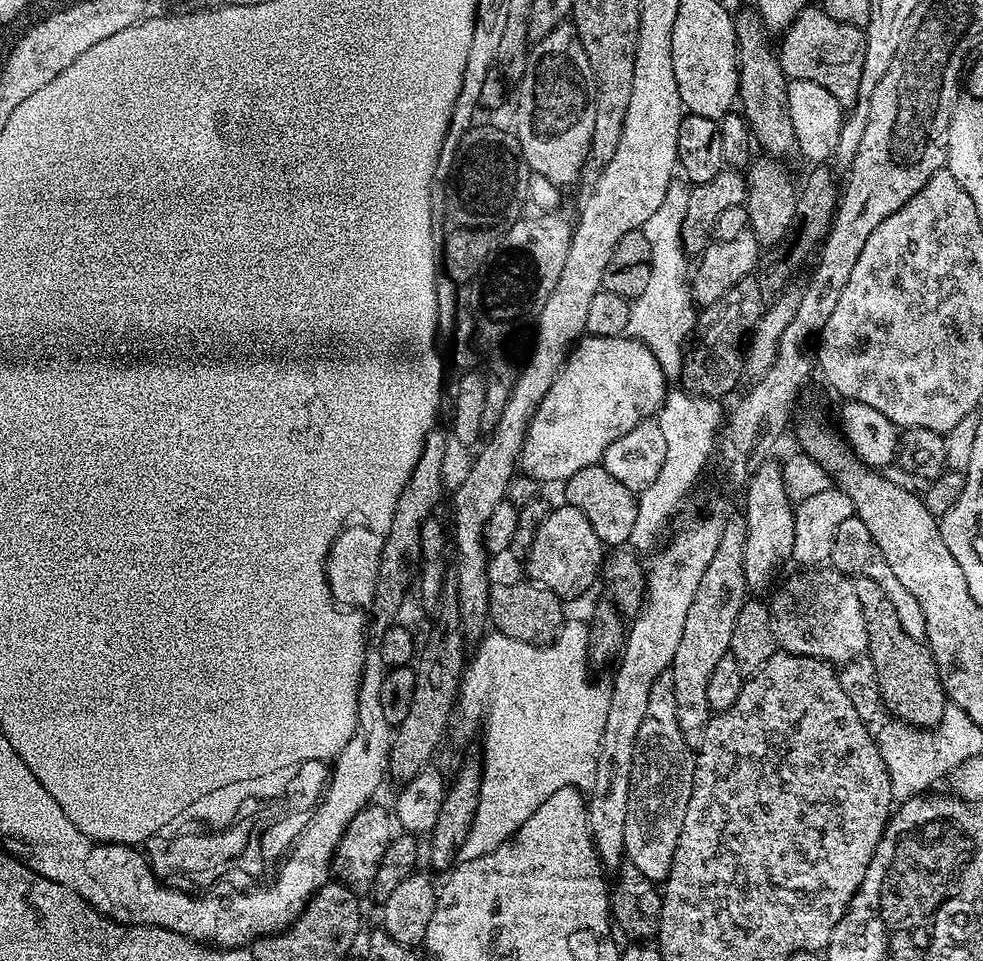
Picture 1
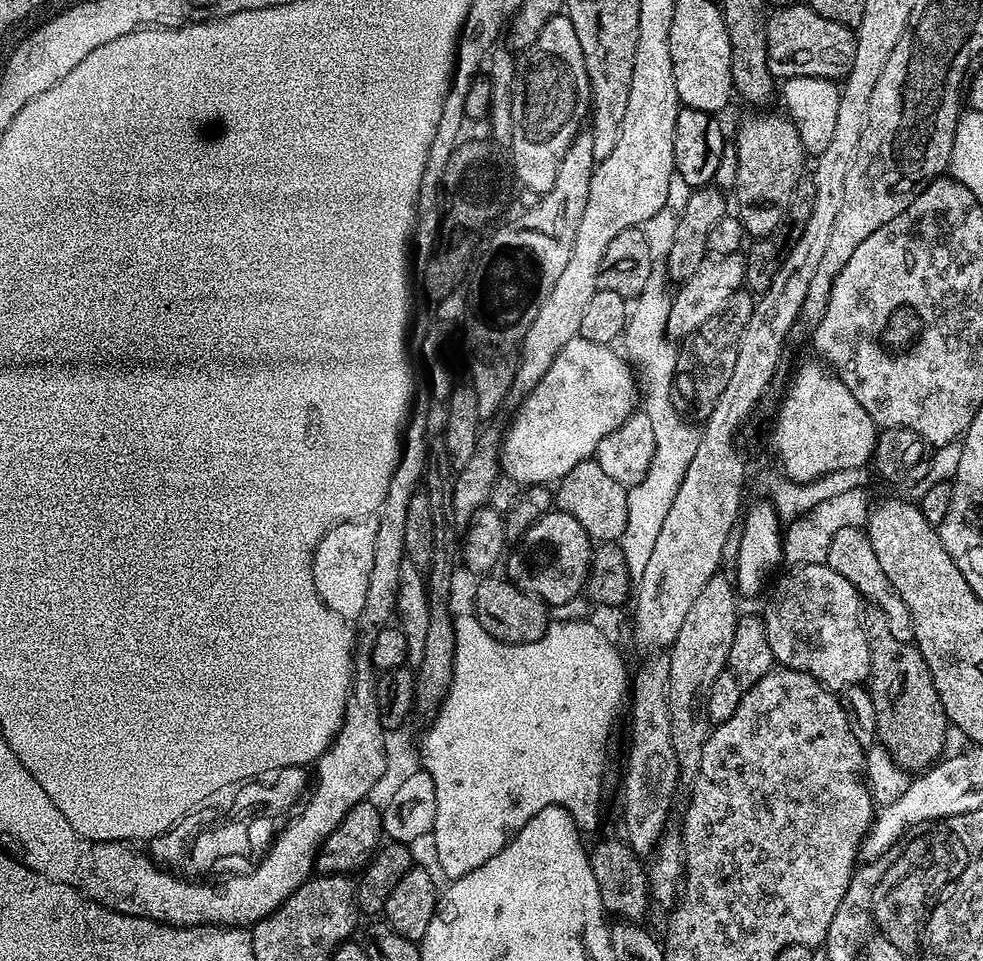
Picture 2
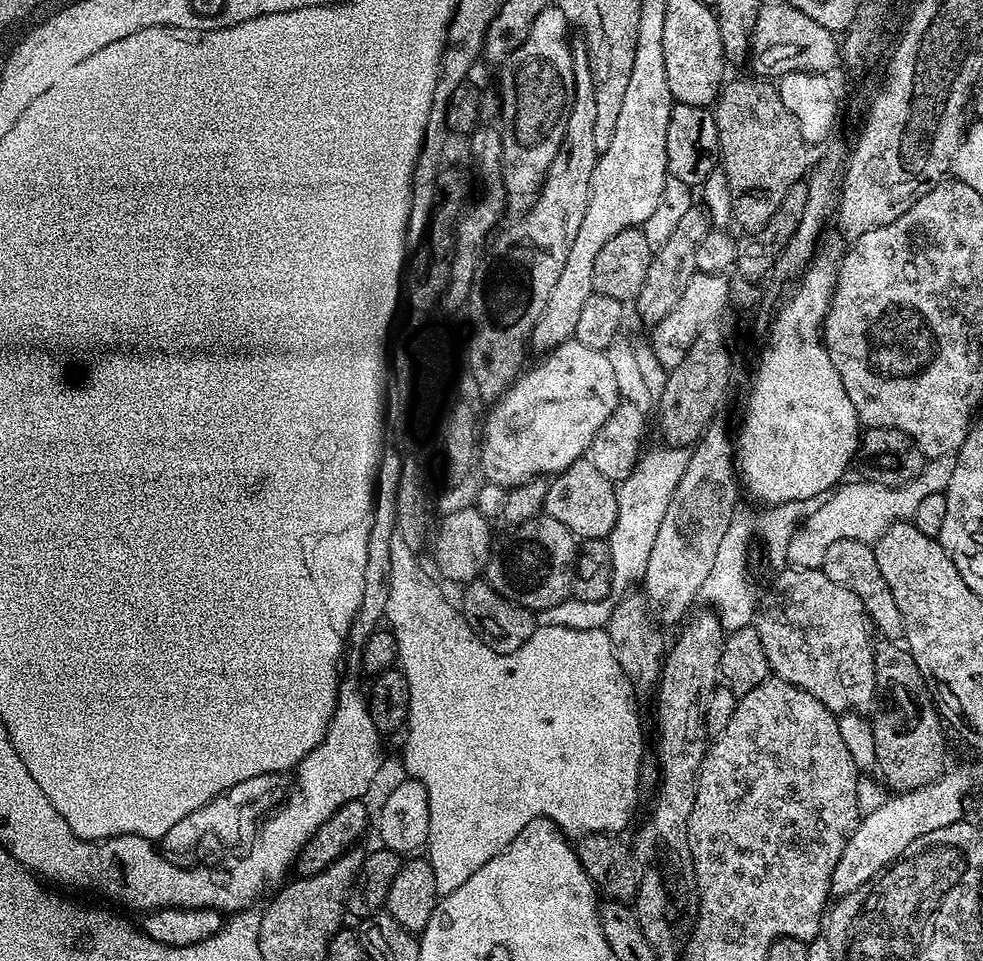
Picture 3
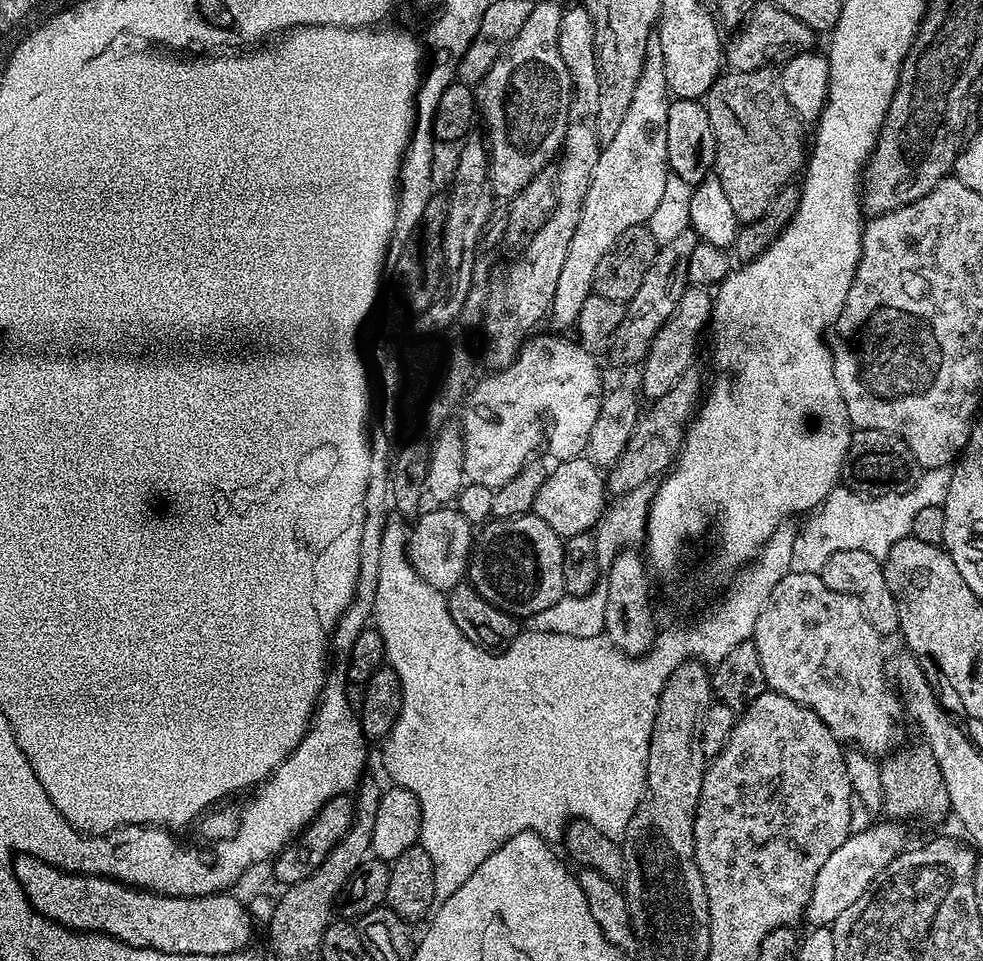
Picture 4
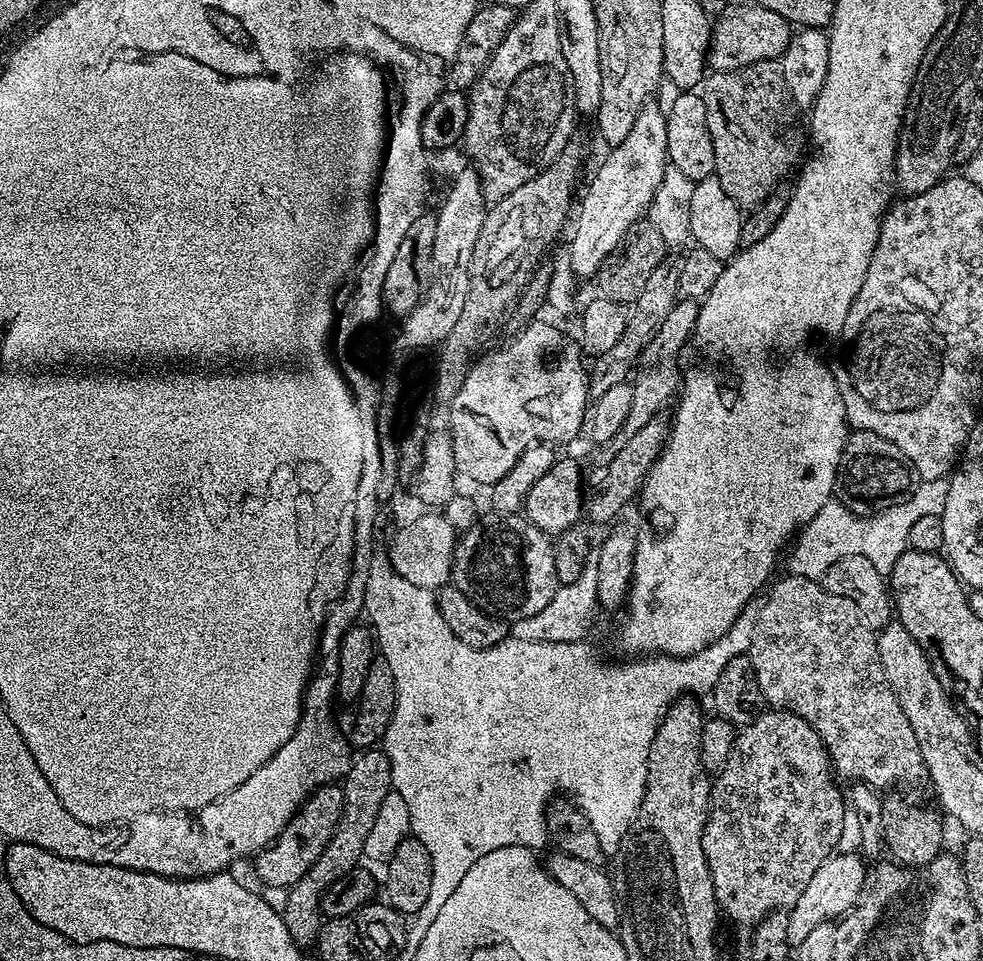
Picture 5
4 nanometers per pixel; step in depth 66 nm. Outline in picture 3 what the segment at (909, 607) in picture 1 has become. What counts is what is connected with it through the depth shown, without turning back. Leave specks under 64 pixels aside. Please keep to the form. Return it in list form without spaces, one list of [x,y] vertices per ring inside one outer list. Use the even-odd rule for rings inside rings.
[[[842,538],[842,542],[833,542],[826,549],[822,570],[826,578],[830,578],[832,582],[838,582],[838,586],[850,590],[859,598],[871,627],[883,639],[893,642],[904,640],[902,610],[898,610],[898,602],[894,602],[894,594],[890,594],[890,586],[886,586],[886,578],[882,578],[882,570],[878,570],[878,558],[873,545],[858,542],[854,538]]]

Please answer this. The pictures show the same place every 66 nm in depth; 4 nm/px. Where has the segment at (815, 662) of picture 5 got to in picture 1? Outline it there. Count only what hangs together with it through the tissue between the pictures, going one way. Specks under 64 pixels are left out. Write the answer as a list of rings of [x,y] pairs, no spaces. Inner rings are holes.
[[[812,566],[790,577],[773,594],[768,613],[777,645],[795,656],[809,656],[843,666],[867,653],[866,622],[856,585],[831,566]]]

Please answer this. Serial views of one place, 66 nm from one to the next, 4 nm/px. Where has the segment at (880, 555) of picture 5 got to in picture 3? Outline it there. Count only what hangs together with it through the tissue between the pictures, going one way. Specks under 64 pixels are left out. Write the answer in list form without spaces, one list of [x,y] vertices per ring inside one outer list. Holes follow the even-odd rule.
[[[955,455],[928,460],[913,480],[907,480],[894,489],[863,478],[857,478],[853,484],[843,483],[831,493],[823,507],[814,510],[814,514],[798,526],[794,538],[790,538],[790,546],[786,546],[787,563],[793,568],[820,568],[826,558],[826,549],[833,542],[842,542],[842,538],[854,538],[858,542],[875,545],[885,528],[900,520],[908,520],[914,514],[914,509],[921,504],[922,498],[947,492],[955,465]]]

